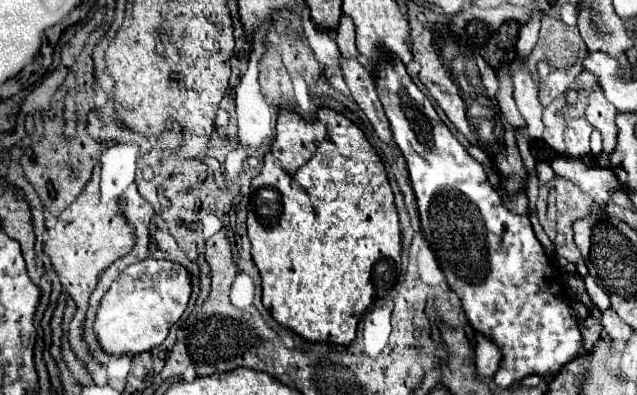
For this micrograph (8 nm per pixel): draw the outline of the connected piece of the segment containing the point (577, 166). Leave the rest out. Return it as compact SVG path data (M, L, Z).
M562 157L554 159L550 167L554 169L554 173L576 183L586 195L594 199L596 205L610 201L610 191L614 189L614 179L616 179L616 175L612 175L610 169L590 167L582 161L570 161Z

